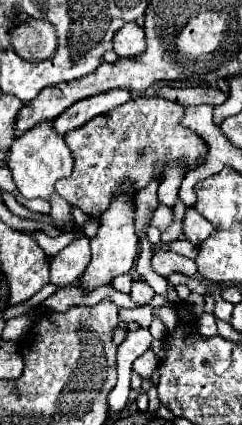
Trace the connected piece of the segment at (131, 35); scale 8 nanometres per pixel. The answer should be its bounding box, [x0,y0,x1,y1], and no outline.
[113,17,145,57]

